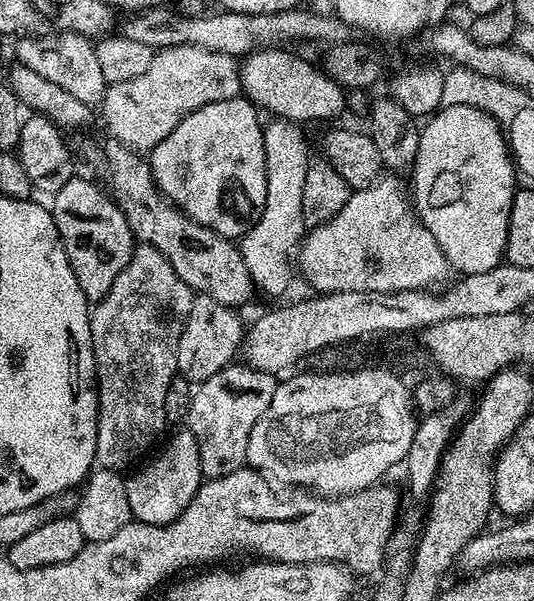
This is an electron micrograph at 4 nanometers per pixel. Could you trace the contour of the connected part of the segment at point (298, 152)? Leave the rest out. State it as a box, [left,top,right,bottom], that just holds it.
[238,118,310,296]

